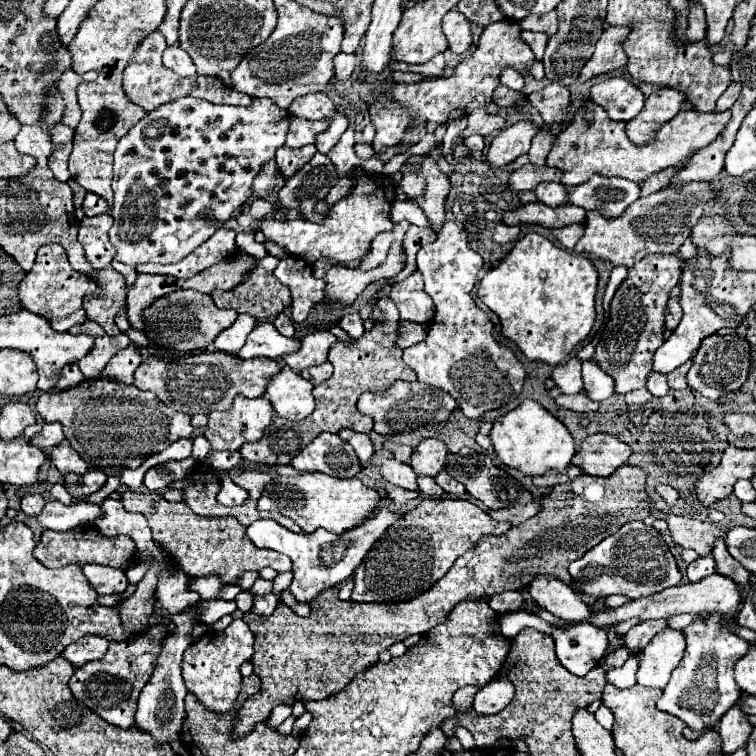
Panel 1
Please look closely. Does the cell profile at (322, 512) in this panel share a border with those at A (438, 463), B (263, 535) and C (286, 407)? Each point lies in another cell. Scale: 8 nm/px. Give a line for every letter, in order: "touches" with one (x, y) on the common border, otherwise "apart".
A: apart
B: touches (345, 530)
C: apart

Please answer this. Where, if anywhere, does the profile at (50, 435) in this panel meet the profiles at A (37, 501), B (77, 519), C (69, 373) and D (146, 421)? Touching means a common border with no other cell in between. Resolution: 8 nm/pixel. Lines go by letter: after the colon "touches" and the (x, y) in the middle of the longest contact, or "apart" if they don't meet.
A: apart
B: apart
C: apart
D: touches (61, 425)

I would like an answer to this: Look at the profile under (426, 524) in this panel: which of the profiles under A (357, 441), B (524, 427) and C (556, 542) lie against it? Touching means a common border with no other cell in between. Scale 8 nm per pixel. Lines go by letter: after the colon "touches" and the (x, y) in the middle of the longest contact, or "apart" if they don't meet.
A: apart
B: apart
C: touches (436, 581)

